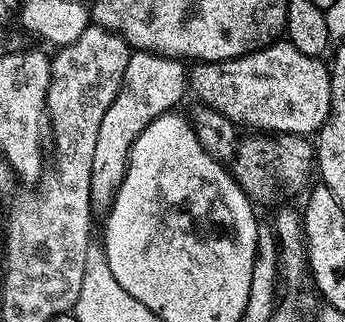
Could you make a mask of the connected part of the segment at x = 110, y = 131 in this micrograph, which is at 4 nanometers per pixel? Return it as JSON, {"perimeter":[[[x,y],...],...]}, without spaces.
{"perimeter":[[[134,51],[127,62],[127,70],[123,70],[123,82],[119,86],[119,94],[115,94],[115,102],[107,106],[107,114],[103,114],[103,123],[99,125],[99,135],[95,141],[95,159],[91,161],[91,202],[93,211],[97,214],[108,213],[114,197],[117,196],[119,186],[125,177],[129,165],[129,151],[135,146],[135,138],[155,122],[155,118],[166,116],[174,111],[177,103],[184,98],[189,88],[189,72],[182,61],[172,56],[161,56],[158,52]]]}

